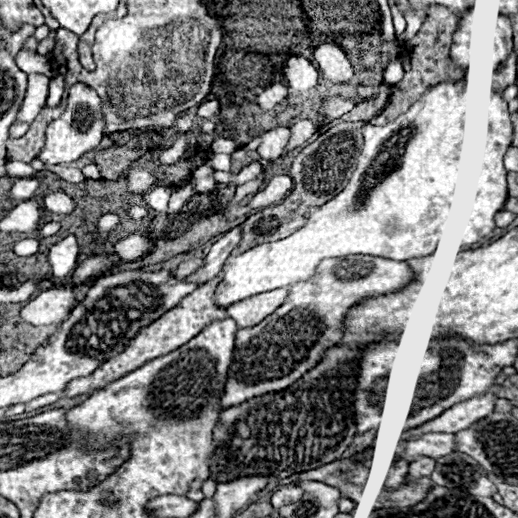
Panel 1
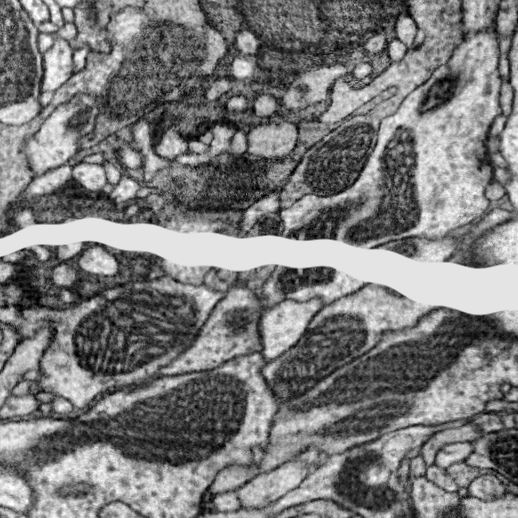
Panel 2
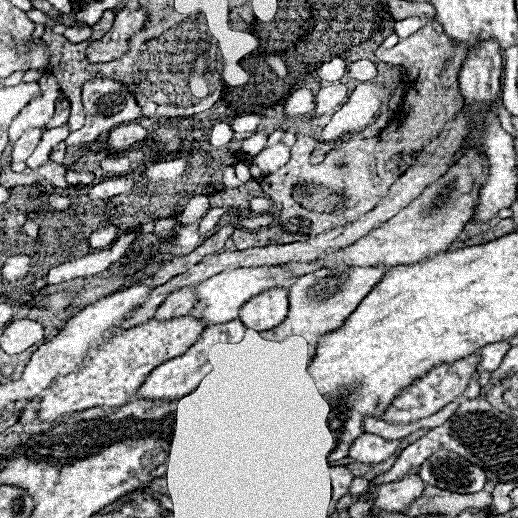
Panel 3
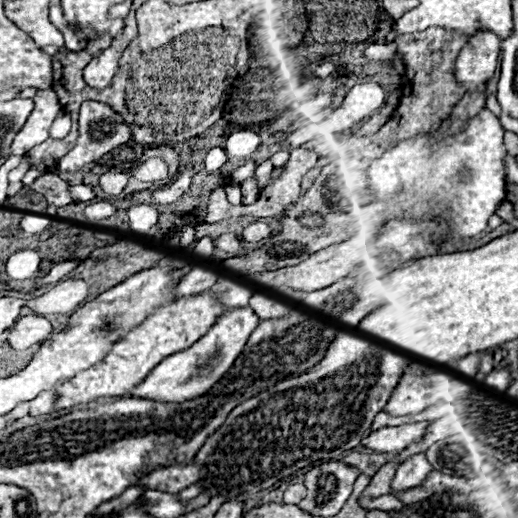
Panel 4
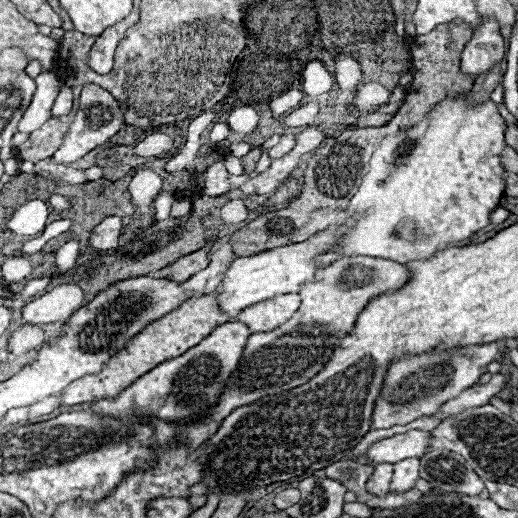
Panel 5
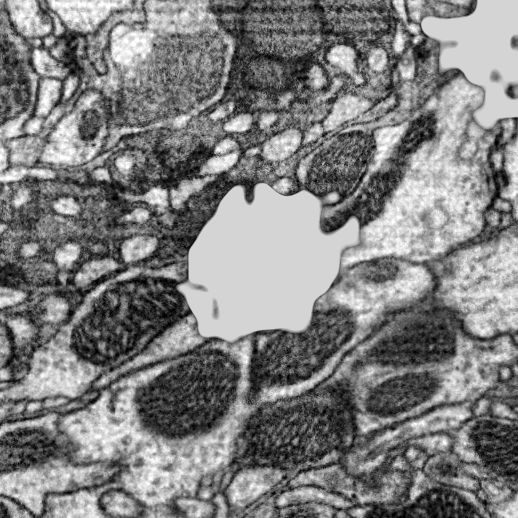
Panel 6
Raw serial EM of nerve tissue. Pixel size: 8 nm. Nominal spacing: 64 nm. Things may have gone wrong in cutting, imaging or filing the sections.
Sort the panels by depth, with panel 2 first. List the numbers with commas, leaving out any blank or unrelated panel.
2, 6, 1, 5, 4, 3

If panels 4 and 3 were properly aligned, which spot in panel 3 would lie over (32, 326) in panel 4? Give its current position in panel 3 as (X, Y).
(25, 331)

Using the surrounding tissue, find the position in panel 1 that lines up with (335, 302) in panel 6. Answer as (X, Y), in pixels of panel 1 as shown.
(315, 297)

